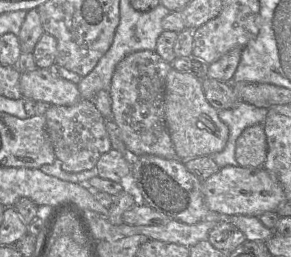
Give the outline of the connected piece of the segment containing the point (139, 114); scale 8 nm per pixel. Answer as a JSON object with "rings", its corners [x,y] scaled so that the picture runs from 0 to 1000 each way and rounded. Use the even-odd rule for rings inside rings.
{"rings":[[[519,195],[454,202],[395,261],[375,350],[388,463],[440,591],[467,611],[515,599],[619,623],[570,490],[564,432],[570,300],[588,268],[588,245]]]}

